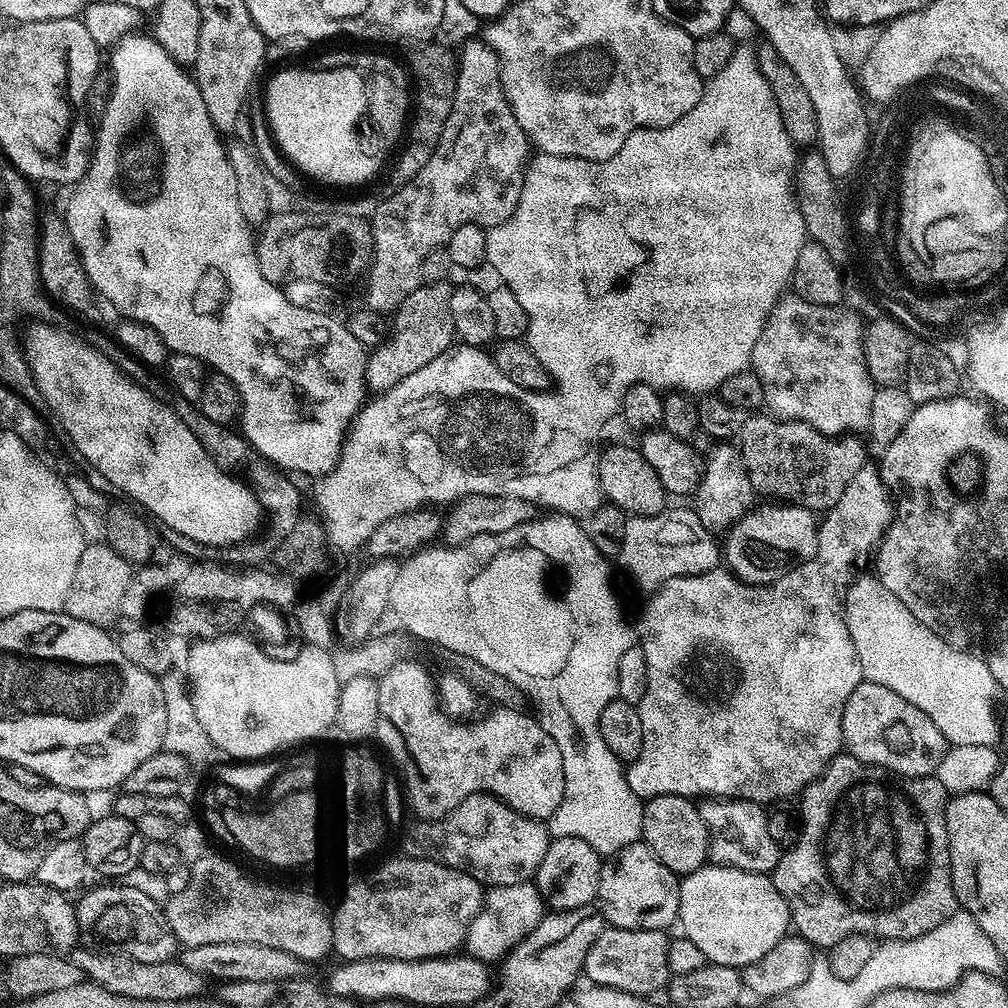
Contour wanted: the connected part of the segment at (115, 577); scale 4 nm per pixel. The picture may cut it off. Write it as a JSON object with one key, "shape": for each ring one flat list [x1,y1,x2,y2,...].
{"shape":[[107,542,85,543,82,558,78,558,78,570,74,570,74,582,70,584,70,594,66,596,63,611,82,622,90,622,105,630,111,629,121,619,122,597,126,595,126,586,130,586,133,571,133,565]]}

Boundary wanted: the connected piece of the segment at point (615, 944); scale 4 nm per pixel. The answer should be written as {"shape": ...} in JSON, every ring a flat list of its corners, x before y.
{"shape":[[605,927,598,934,594,946,590,946,590,954,584,959,585,977,589,976,591,983,597,988,613,988,629,992,635,996,651,997,651,992,667,989,670,983,668,970,668,946,670,943,669,933,664,930,630,930,629,928]]}

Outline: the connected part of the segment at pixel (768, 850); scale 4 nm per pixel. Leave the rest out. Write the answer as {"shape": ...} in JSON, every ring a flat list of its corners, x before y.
{"shape":[[713,799,700,808,708,827,708,860,727,868,770,874,782,858,782,849,769,835,769,813,749,800]]}

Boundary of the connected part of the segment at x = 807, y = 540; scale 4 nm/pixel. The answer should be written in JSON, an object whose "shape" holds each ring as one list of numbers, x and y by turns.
{"shape":[[764,502,727,529,722,556,732,575,748,584,771,584,792,568,812,560,818,550,818,516,808,508,783,502]]}

